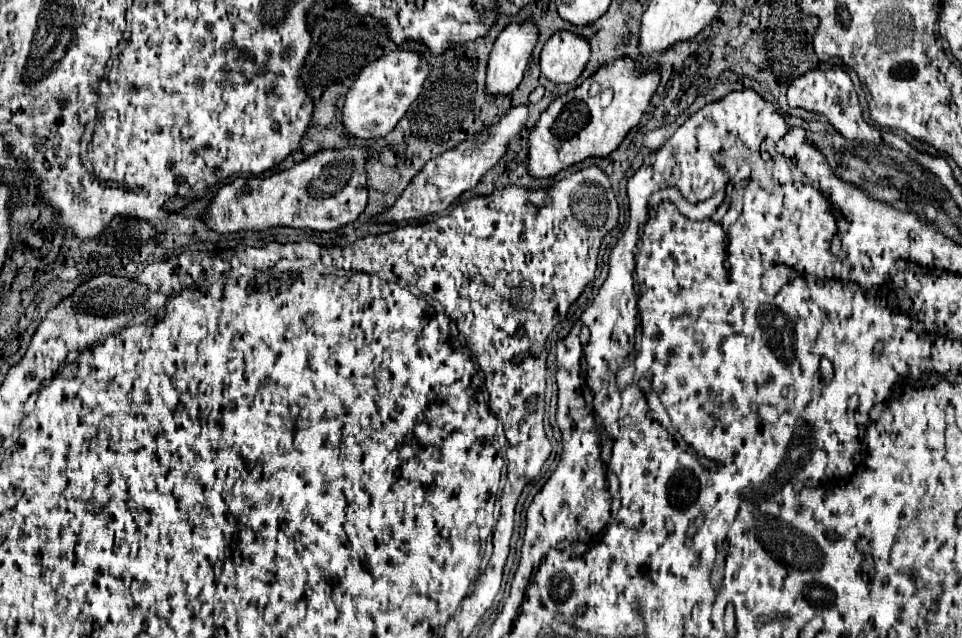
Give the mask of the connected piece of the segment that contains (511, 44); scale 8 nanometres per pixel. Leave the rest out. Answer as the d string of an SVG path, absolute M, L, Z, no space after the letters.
M530 22L510 24L500 32L486 68L488 96L508 96L518 88L536 40L538 28Z

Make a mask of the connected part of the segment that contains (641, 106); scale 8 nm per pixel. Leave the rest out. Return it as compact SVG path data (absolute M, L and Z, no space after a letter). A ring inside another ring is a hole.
M620 58L588 76L578 88L556 98L540 114L538 122L528 134L528 174L532 178L552 178L560 170L580 164L586 158L604 158L614 152L624 136L640 122L658 86L658 80L658 70L638 72L630 58ZM606 90L610 92L608 100L604 100Z

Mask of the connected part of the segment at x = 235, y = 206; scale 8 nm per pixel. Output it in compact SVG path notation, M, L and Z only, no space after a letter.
M366 148L320 150L292 168L274 172L270 176L234 178L218 188L202 214L202 222L220 234L240 230L266 230L274 226L312 228L328 232L354 222L366 208Z

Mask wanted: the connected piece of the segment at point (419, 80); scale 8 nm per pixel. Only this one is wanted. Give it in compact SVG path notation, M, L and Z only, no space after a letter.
M408 50L390 52L380 60L368 64L348 88L342 108L342 132L356 138L380 138L392 132L392 128L422 92L422 84L426 82L428 74L428 62L416 52Z

